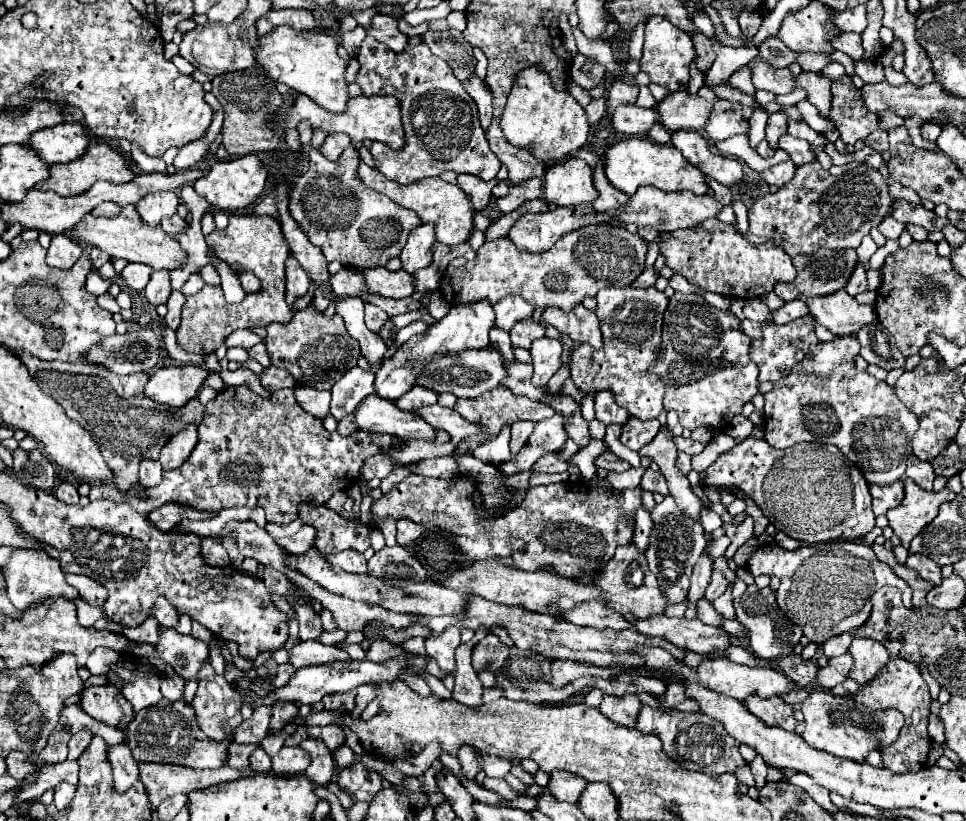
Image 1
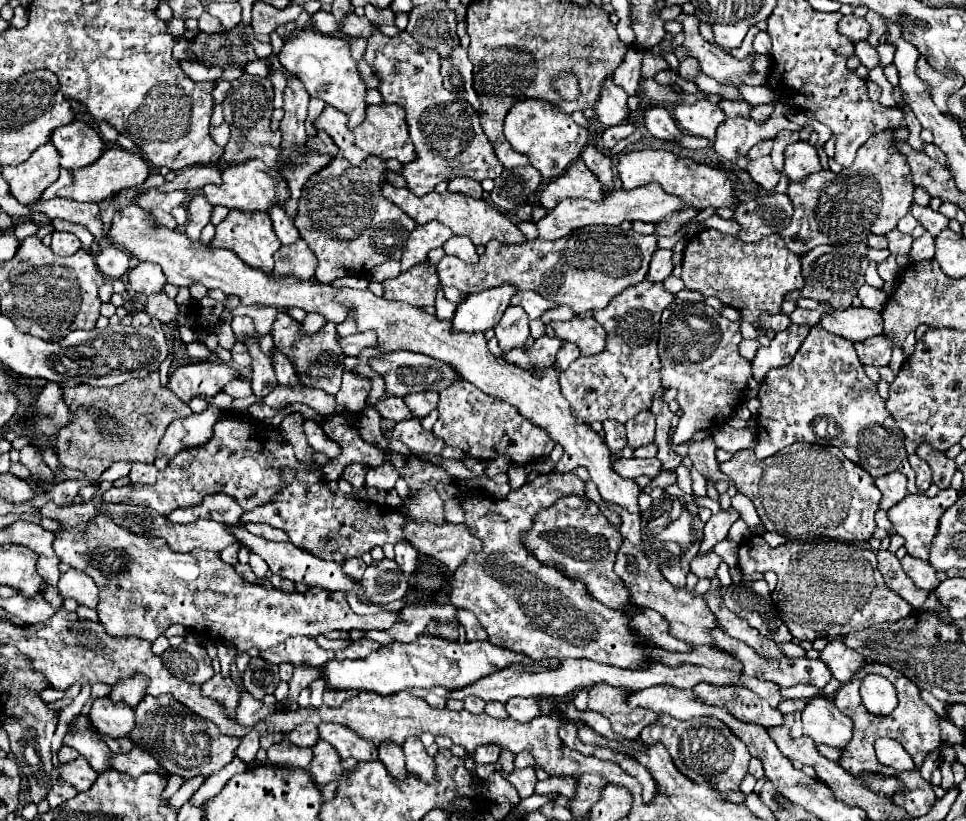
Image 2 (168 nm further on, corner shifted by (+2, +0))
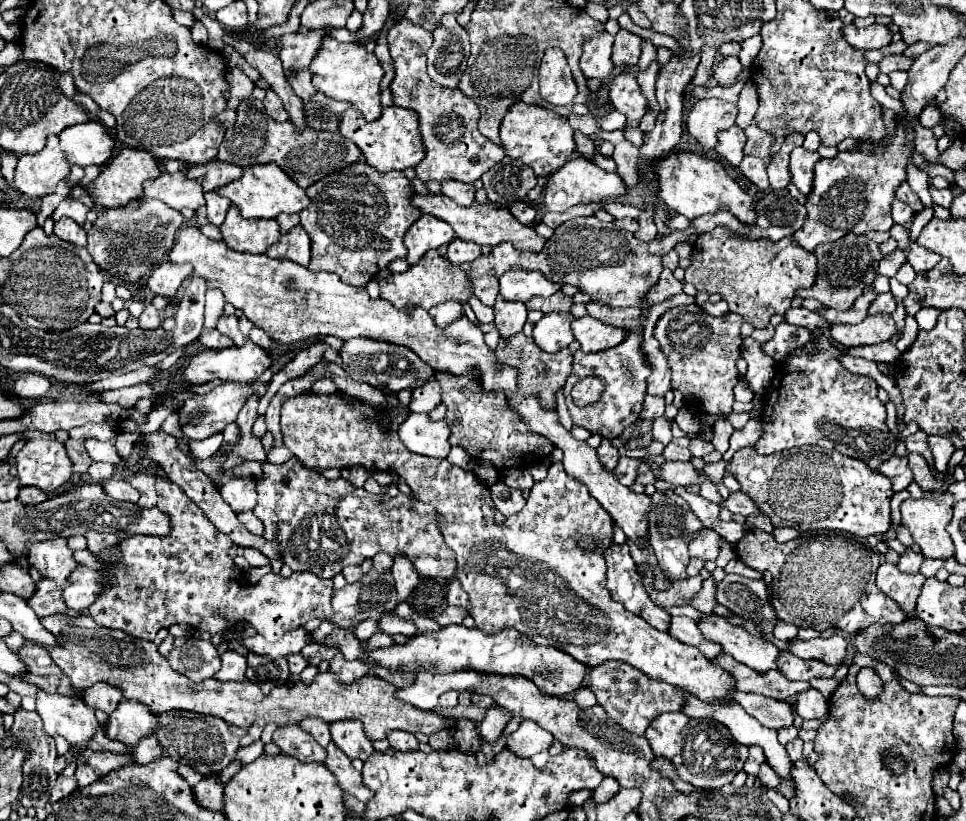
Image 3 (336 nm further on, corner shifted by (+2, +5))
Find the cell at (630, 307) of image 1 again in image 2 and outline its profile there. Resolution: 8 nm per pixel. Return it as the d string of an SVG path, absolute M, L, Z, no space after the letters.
M643 281L615 297L605 309L595 309L593 317L607 331L607 347L593 356L580 355L565 371L559 373L563 397L571 405L577 423L603 423L605 419L627 423L651 407L653 393L661 387L661 363L657 357L659 319L665 307L675 301L663 283Z

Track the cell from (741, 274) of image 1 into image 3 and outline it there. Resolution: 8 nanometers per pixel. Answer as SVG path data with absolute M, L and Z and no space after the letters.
M721 226L697 238L689 260L691 264L689 268L685 268L685 282L693 284L697 290L707 290L709 294L715 292L721 294L723 300L729 304L729 310L741 314L743 320L753 324L755 328L765 328L773 314L785 314L785 310L791 308L791 298L795 296L795 290L809 288L815 282L815 274L817 274L815 254L803 250L793 238L781 238L779 242L773 240L747 242L737 238L729 230L723 230Z

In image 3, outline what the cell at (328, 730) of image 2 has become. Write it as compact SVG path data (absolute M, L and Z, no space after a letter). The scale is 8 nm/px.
M339 720L329 724L333 742L349 756L349 758L361 758L363 762L371 756L373 746L371 740L365 736L363 722L359 720Z

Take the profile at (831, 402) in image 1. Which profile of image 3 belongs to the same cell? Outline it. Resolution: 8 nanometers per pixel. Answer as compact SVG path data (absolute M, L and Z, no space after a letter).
M821 330L811 332L811 342L817 352L811 354L805 348L797 348L775 372L775 378L763 396L763 436L757 440L755 450L759 454L773 454L811 444L835 448L877 470L895 454L897 446L897 438L889 432L885 420L885 406L877 398L877 382L843 368L839 356L845 352L833 346Z

